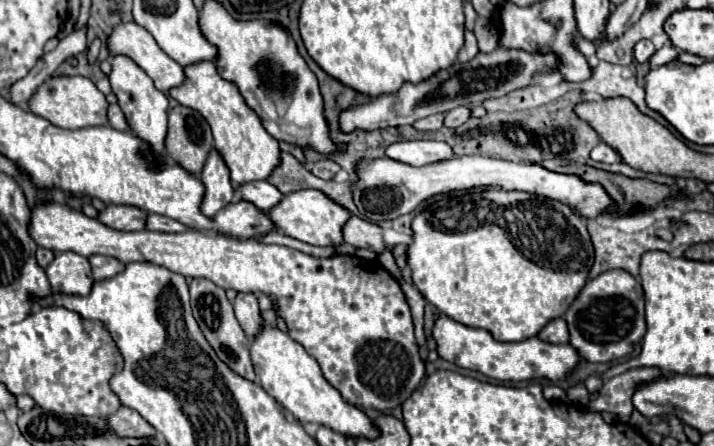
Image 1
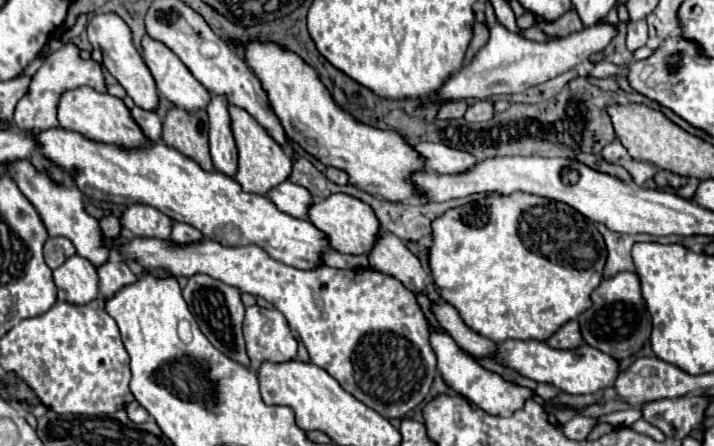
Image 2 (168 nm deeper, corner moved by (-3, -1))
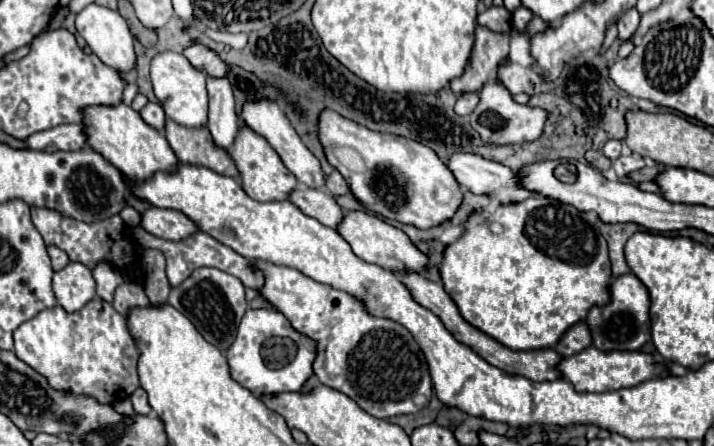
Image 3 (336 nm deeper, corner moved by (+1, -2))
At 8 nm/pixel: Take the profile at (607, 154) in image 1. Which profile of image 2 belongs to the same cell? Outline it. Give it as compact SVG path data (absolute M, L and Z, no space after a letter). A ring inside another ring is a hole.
M615 140L615 142L611 142L611 144L607 144L607 146L603 148L601 156L603 156L607 162L617 162L617 160L621 160L621 158L627 156L627 150L621 146L619 140Z

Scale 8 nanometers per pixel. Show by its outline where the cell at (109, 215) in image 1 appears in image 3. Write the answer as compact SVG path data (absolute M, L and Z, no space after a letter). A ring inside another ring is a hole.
M151 207L141 217L141 227L161 239L169 241L181 241L193 233L199 231L197 223L175 209L159 209Z

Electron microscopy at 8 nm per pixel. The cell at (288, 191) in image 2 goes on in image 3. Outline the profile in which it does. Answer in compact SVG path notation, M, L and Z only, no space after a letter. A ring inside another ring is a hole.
M299 187L291 193L289 197L291 203L295 203L305 215L315 217L317 221L321 221L327 227L337 227L343 221L343 207L339 207L339 203L335 201L335 197L331 193L327 193L325 189L305 189Z

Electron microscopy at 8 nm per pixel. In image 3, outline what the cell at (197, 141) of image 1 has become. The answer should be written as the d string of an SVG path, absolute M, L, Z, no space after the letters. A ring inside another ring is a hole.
M167 119L165 135L181 163L203 165L221 175L239 177L239 171L237 171L229 151L223 147L215 147L215 141L211 139L211 133L205 127L189 129L189 127L177 125L175 121Z

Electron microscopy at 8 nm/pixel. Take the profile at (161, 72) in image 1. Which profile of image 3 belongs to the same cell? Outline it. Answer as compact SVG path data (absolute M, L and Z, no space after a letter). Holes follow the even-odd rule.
M159 53L151 61L151 81L155 95L165 109L165 115L183 127L205 127L207 125L207 89L205 73L189 63L185 55L179 53Z

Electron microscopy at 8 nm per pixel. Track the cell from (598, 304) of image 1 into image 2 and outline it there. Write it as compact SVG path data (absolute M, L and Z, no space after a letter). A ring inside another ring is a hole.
M623 272L623 274L615 274L615 278L601 280L601 284L591 292L591 302L593 306L587 308L577 318L585 344L605 354L611 354L611 358L615 360L623 360L639 352L641 346L649 340L651 316L643 308L645 302L643 302L641 284L635 272Z

